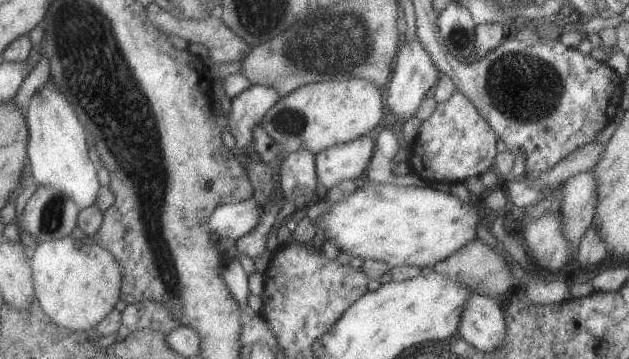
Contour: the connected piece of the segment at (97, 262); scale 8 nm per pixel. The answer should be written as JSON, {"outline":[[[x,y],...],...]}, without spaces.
{"outline":[[[66,236],[59,240],[42,242],[34,248],[29,266],[35,300],[54,324],[70,331],[84,332],[95,327],[114,309],[120,295],[120,270],[109,252],[97,246],[90,236],[80,240]]]}

